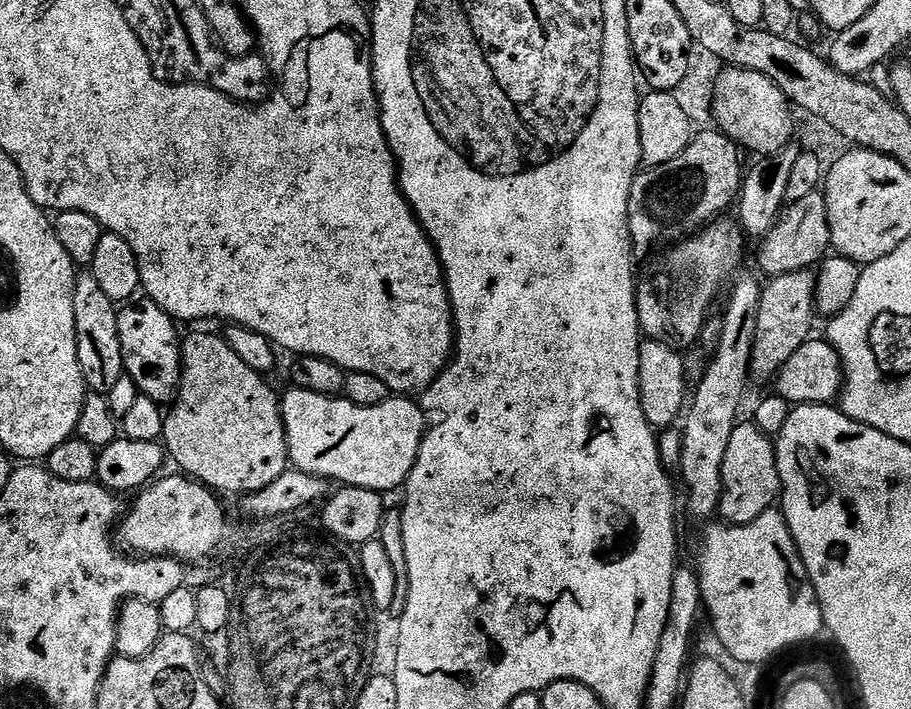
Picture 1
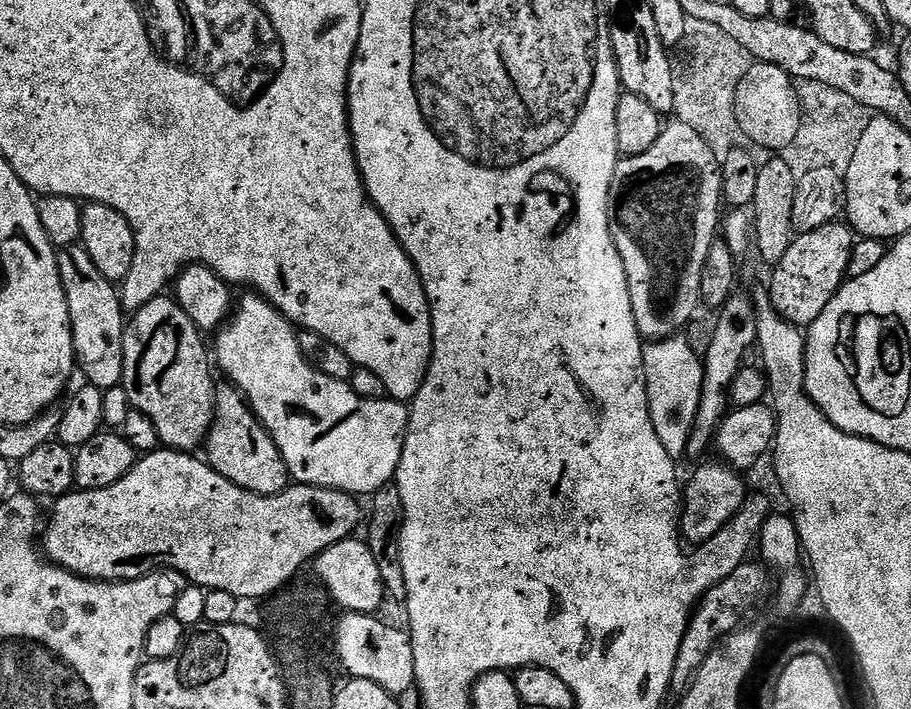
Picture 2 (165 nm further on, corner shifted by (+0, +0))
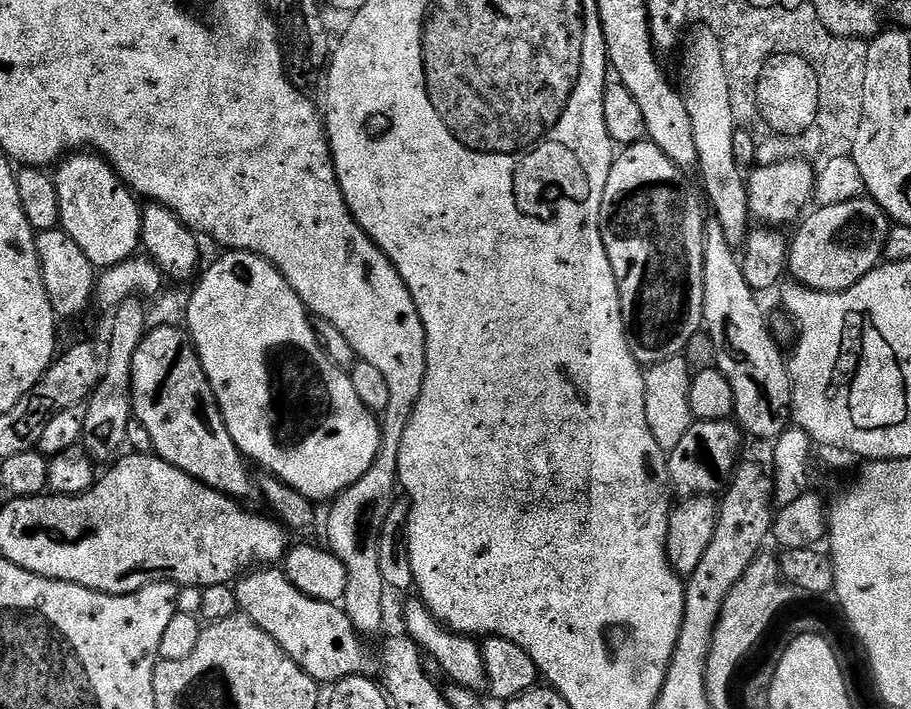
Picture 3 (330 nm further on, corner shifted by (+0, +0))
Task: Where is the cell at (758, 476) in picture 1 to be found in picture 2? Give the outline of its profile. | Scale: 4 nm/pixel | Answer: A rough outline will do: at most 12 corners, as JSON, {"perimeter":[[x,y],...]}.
{"perimeter":[[708,464],[682,488],[680,531],[705,544],[743,510],[739,471]]}

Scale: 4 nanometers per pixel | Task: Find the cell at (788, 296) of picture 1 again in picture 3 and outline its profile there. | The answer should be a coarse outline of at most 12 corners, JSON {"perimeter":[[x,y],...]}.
{"perimeter":[[867,195],[817,207],[787,271],[850,290],[884,260],[888,215]]}

